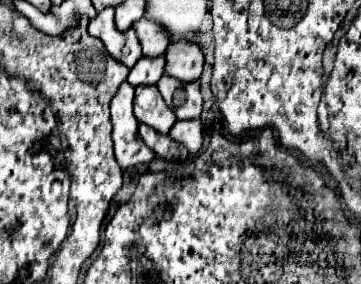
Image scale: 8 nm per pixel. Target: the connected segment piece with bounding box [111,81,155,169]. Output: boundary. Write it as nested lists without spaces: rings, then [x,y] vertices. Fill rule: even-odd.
[[[125,81],[111,101],[115,159],[123,169],[151,163],[155,159],[155,153],[143,143],[143,139],[139,139],[139,121],[131,111],[133,91],[135,89]]]

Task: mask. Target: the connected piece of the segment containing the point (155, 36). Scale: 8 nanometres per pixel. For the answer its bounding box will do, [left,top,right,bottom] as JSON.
[133,19,171,57]

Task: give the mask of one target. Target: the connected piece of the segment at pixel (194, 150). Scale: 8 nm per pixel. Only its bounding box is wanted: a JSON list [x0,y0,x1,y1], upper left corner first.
[169,119,203,155]

